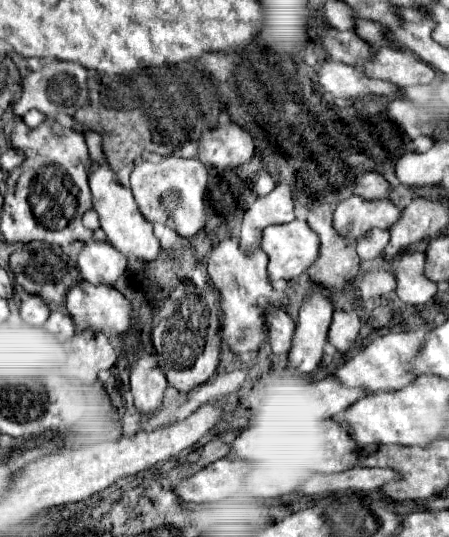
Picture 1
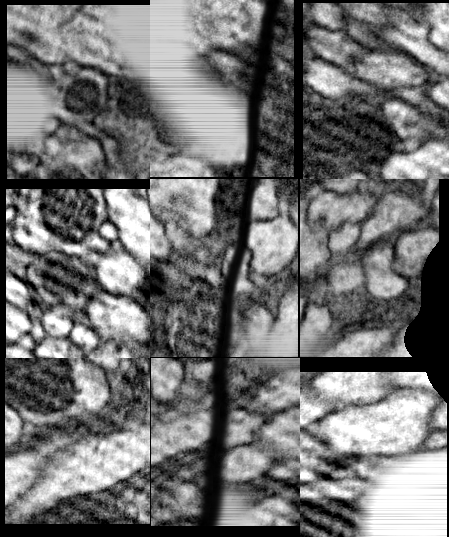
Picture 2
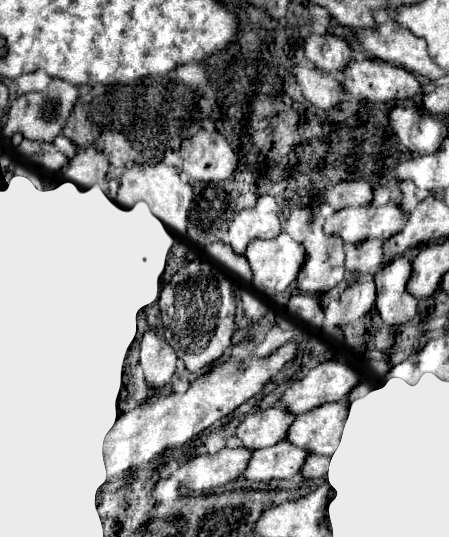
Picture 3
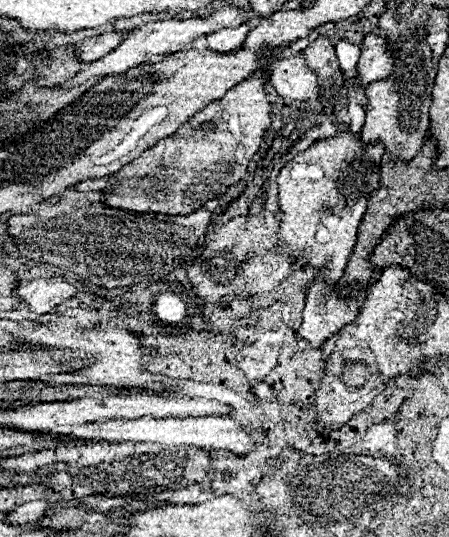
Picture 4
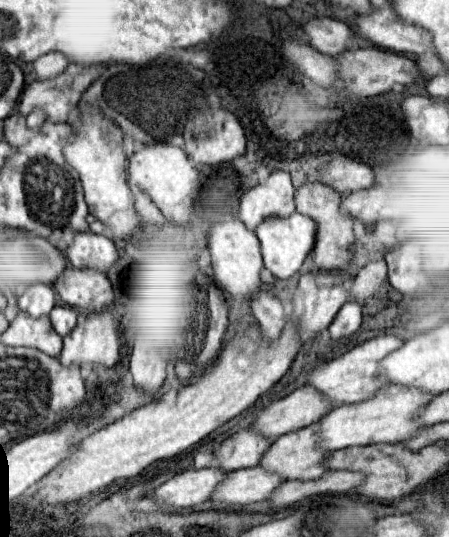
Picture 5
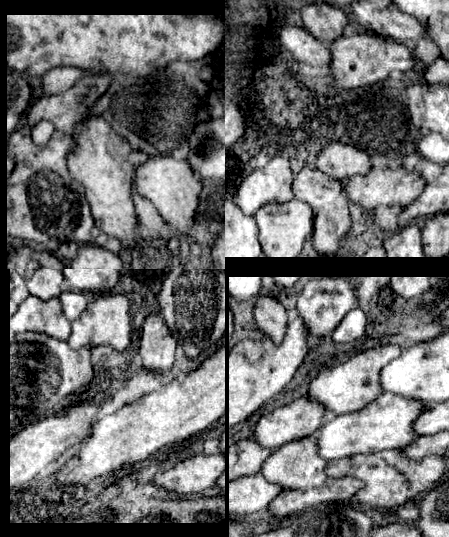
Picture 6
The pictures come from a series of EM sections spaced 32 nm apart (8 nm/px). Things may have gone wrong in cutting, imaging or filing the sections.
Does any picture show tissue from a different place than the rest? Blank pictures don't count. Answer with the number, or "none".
4

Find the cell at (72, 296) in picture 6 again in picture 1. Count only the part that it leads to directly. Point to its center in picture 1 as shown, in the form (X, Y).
(60, 326)

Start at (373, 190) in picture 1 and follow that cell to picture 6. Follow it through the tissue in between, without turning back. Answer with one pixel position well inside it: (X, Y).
(338, 160)

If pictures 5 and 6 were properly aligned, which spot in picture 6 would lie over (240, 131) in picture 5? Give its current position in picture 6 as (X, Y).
(240, 119)

